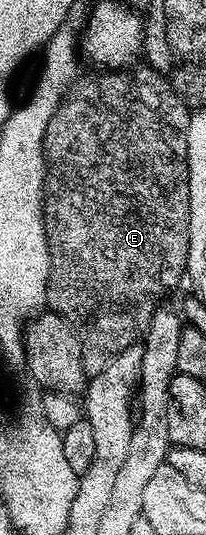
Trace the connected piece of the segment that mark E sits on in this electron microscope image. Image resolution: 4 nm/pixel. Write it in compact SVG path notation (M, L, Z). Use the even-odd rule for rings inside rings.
M140 67L137 71L128 71L132 69L120 69L115 73L104 73L108 75L96 75L89 83L80 83L72 92L69 90L67 94L60 100L60 107L54 113L54 117L50 117L50 121L46 125L46 133L44 134L44 232L48 238L48 256L50 257L50 269L48 270L48 293L46 303L50 310L58 317L66 320L72 326L72 332L76 335L76 340L80 343L80 352L84 358L85 368L99 369L105 363L115 357L119 351L133 346L143 336L148 329L148 323L152 320L152 315L157 307L161 306L164 294L171 287L176 287L185 278L188 270L188 246L190 245L190 197L188 196L188 120L190 118L189 104L185 103L175 91L172 90L172 84L167 78L164 79L152 67Z

